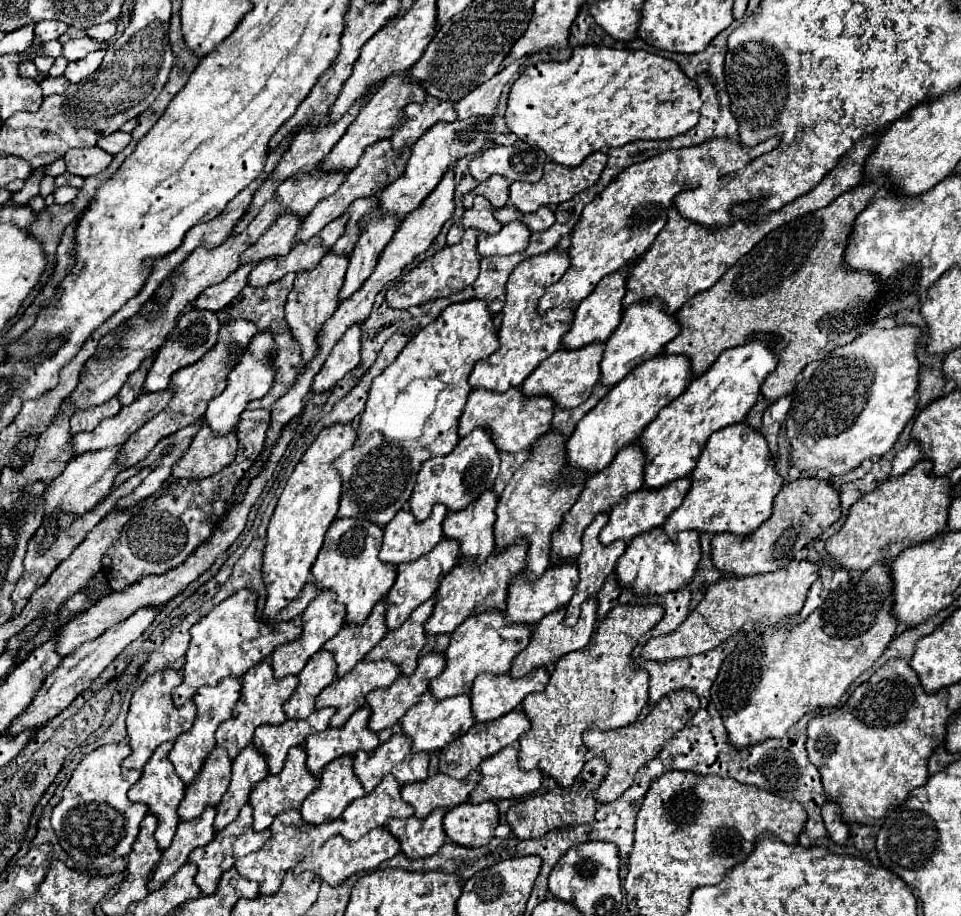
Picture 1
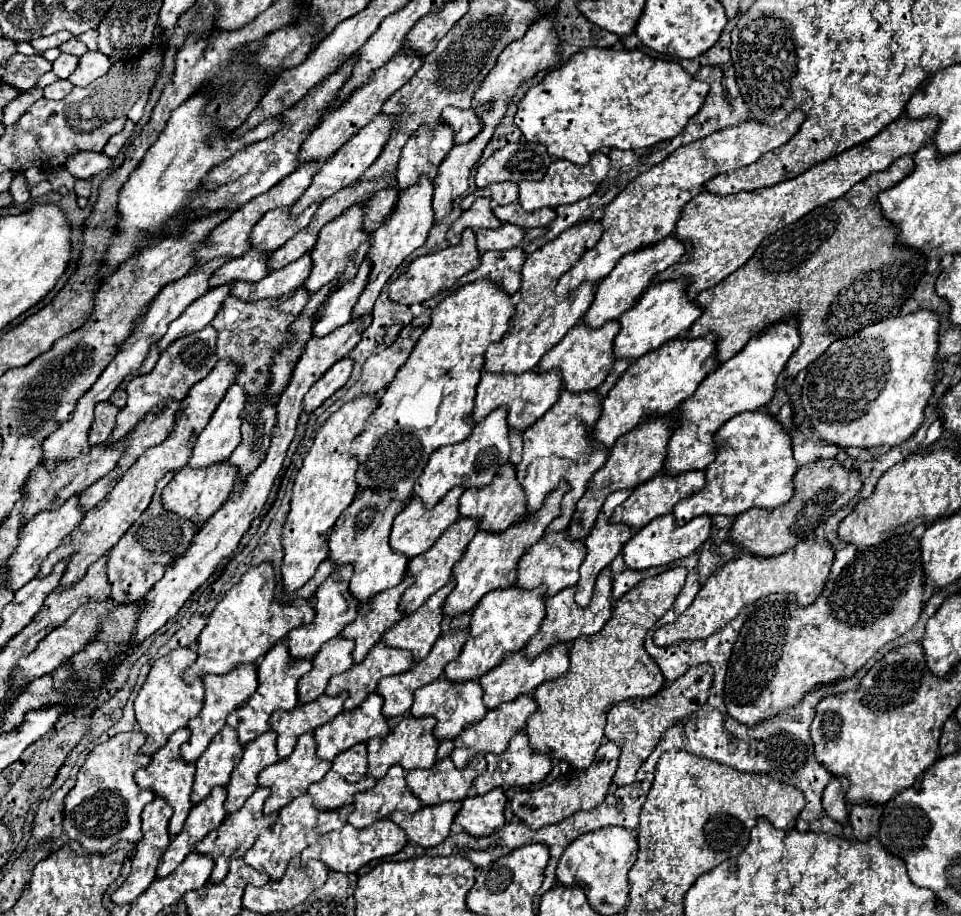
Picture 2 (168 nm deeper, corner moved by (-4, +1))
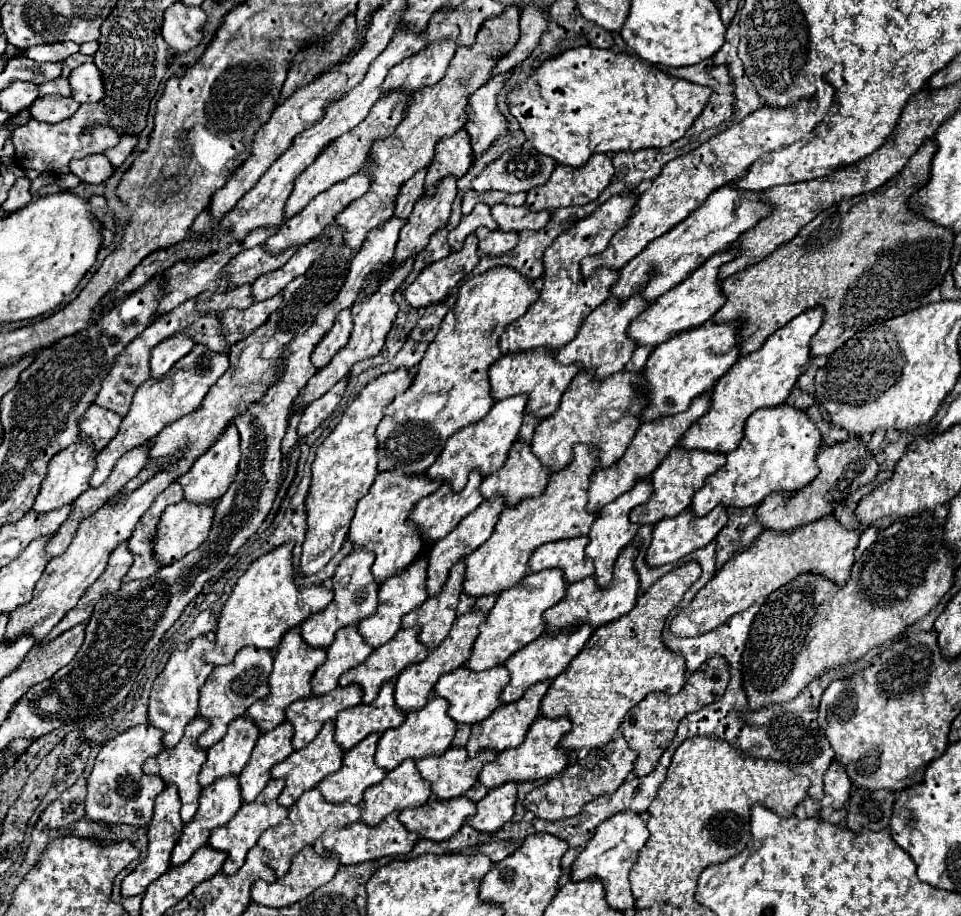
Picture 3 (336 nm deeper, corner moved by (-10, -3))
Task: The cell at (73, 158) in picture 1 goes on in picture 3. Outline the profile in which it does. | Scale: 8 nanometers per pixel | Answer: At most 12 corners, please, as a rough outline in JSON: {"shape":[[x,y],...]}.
{"shape":[[104,154],[70,162],[82,182],[100,184],[114,174]]}

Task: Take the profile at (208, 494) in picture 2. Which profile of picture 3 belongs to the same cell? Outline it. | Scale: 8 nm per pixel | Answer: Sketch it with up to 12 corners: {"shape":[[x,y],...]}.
{"shape":[[218,502],[170,504],[154,548],[162,564],[196,550]]}

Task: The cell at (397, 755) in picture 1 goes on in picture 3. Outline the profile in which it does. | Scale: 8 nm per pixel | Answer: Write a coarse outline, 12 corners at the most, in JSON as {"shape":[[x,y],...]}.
{"shape":[[430,698],[378,740],[376,764],[442,756],[456,734],[448,702]]}

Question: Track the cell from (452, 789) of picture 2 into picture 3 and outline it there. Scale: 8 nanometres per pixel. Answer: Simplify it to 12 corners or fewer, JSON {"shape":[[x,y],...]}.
{"shape":[[464,748],[416,760],[438,800],[464,796],[496,752]]}

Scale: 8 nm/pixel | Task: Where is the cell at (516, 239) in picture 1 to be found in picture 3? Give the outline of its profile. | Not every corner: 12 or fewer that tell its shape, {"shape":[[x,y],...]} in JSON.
{"shape":[[478,228],[480,250],[506,254],[518,244],[516,232]]}

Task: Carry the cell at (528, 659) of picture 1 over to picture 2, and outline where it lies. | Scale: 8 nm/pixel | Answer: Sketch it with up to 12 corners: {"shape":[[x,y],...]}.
{"shape":[[612,572],[596,580],[588,608],[574,586],[546,598],[546,616],[524,652],[598,634],[612,618]]}

